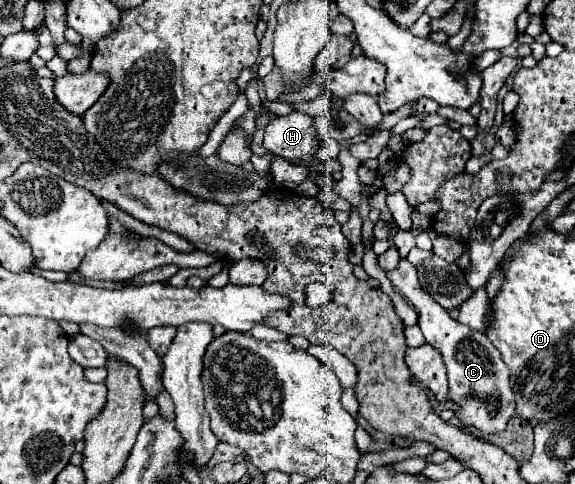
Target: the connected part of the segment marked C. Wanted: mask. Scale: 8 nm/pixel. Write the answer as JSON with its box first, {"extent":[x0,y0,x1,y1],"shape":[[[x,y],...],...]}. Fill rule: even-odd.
{"extent":[386,258,514,432],"shape":[[[402,258],[398,268],[388,272],[386,276],[390,278],[394,290],[400,292],[418,310],[418,326],[426,342],[440,350],[448,370],[450,400],[454,400],[462,408],[462,412],[458,414],[460,420],[466,426],[474,426],[484,432],[502,432],[508,418],[514,414],[514,392],[510,386],[508,366],[504,364],[500,352],[486,338],[484,332],[476,332],[460,324],[446,310],[442,310],[442,306],[438,306],[438,302],[434,302],[434,298],[424,292],[418,280],[418,270],[406,258]]]}

